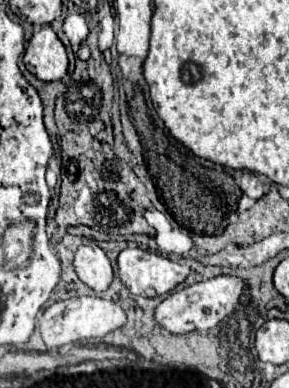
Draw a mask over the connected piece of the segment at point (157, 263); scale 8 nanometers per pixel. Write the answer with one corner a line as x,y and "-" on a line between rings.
127,247
117,257
119,279
133,295
155,297
173,291
181,285
189,267
171,261
161,253
151,253
139,247

